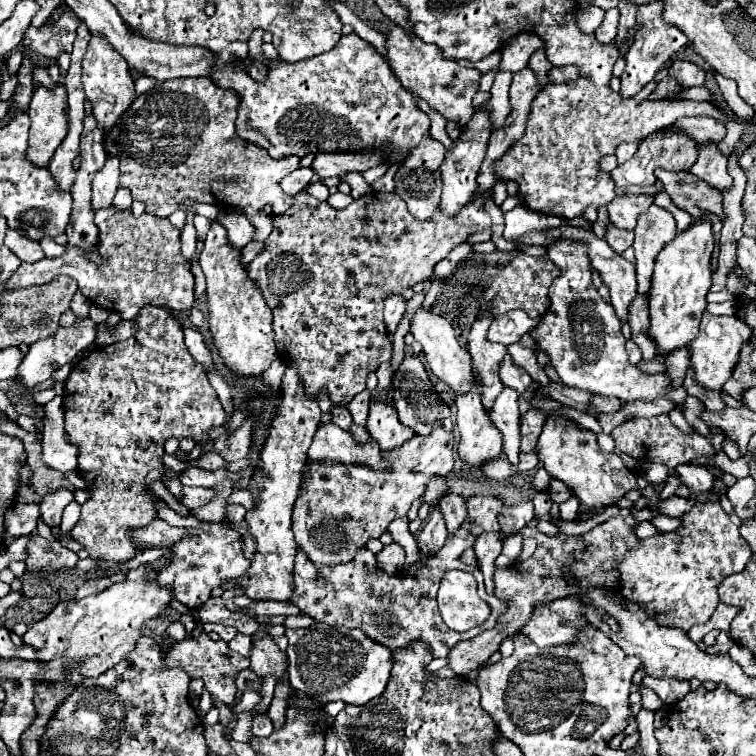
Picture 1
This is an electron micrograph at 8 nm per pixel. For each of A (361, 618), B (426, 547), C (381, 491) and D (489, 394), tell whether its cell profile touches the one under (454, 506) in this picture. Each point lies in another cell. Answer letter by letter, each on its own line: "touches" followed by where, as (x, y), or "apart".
A: touches (465, 518)
B: touches (442, 520)
C: apart
D: apart

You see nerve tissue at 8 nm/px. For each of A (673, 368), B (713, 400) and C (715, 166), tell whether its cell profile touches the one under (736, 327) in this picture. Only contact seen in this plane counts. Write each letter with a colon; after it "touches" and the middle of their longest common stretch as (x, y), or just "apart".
A: touches (688, 356)
B: touches (700, 383)
C: apart

